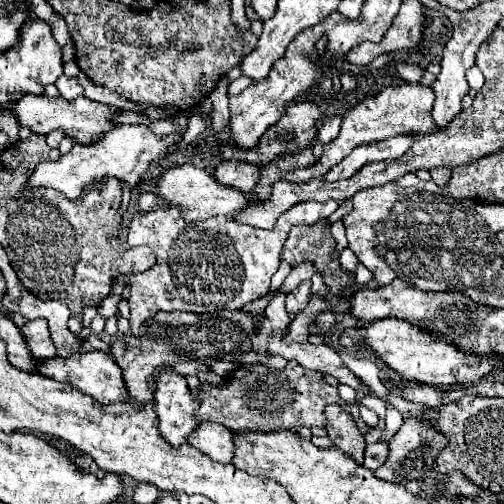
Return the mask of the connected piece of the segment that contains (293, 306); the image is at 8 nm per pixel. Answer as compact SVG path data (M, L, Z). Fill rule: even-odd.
M304 281L292 293L286 295L286 311L290 315L296 315L296 313L304 311L306 305L308 305L308 301L310 301L310 295L312 295L312 283Z

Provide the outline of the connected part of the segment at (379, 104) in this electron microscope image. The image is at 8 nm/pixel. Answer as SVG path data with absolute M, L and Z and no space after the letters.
M412 83L384 87L380 93L362 99L358 105L350 107L344 113L342 129L340 129L338 137L324 145L324 153L314 165L302 167L302 169L292 169L292 171L284 173L282 179L290 181L290 183L306 183L310 179L326 175L336 163L340 163L346 155L350 155L354 147L368 145L368 143L374 143L374 141L382 141L382 139L388 139L388 137L398 137L398 135L436 133L438 127L432 119L432 103L434 103L434 95L432 95L430 87L412 85Z

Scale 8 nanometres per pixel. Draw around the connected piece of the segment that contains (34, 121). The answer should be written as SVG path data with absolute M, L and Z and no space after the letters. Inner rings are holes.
M24 95L12 105L4 105L4 109L10 109L20 127L28 127L32 133L48 135L50 131L62 129L68 137L72 137L78 143L92 143L98 141L108 129L114 129L114 123L110 123L110 115L118 111L116 107L108 107L96 101L90 101L86 97L76 97L74 101L66 101L64 97L46 97L46 95Z

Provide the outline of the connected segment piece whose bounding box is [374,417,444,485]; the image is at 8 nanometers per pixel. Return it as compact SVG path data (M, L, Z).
M416 417L404 419L400 431L388 443L390 453L388 453L386 463L382 467L378 467L374 471L374 475L382 481L400 483L400 485L406 485L408 481L420 481L432 469L432 465L436 461L436 453L440 453L442 447L444 447L444 437L440 437L438 433L432 433L430 429L420 425L420 421Z

